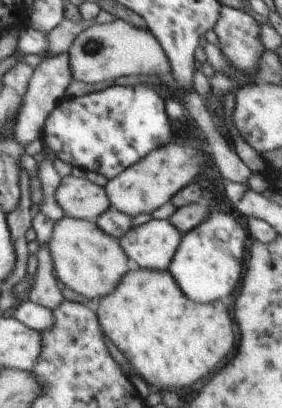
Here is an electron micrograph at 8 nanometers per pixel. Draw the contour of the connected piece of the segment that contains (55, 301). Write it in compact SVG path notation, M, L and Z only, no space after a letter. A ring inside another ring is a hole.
M49 245L39 247L37 251L38 266L25 295L32 303L54 311L65 299L62 296L61 283L53 273L53 261Z

